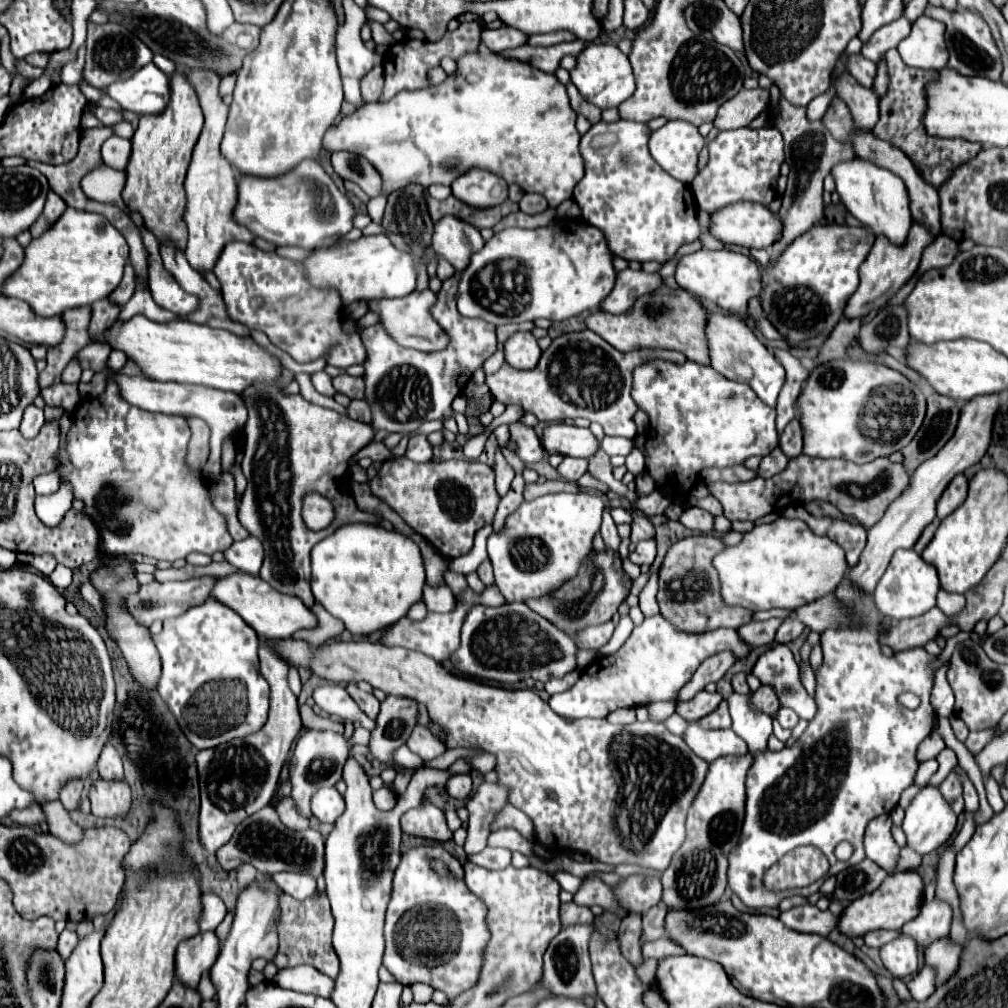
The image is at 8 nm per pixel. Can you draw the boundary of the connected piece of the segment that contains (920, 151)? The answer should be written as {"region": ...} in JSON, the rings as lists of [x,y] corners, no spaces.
{"region":[[[889,50],[885,54],[885,62],[887,62],[889,88],[887,94],[881,96],[881,106],[879,106],[881,118],[879,118],[879,126],[875,126],[875,134],[879,134],[879,138],[887,138],[889,142],[895,142],[895,146],[905,150],[905,154],[913,160],[923,180],[939,188],[951,176],[951,170],[955,170],[955,166],[963,164],[967,158],[973,158],[983,146],[975,142],[967,142],[963,138],[929,136],[923,124],[927,112],[927,84],[935,82],[939,78],[939,72],[915,70],[911,66],[905,66],[897,50]]]}

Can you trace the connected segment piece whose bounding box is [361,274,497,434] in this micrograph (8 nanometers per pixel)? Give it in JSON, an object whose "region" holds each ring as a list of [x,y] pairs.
{"region":[[[459,274],[443,282],[441,292],[437,294],[439,302],[431,308],[431,314],[447,332],[450,343],[443,352],[419,352],[399,346],[381,324],[369,326],[361,332],[363,344],[367,348],[365,360],[365,382],[367,382],[367,402],[373,410],[373,428],[387,432],[411,434],[425,420],[439,420],[451,408],[455,396],[459,396],[479,368],[495,350],[495,326],[483,320],[463,318],[455,306],[455,282]]]}

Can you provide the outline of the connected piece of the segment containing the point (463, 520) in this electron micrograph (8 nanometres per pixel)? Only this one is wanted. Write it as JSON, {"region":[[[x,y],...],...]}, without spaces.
{"region":[[[391,458],[383,462],[369,486],[373,494],[387,502],[405,520],[405,524],[451,560],[471,550],[475,532],[495,516],[499,504],[493,468],[473,460],[431,460],[417,464],[407,458]]]}

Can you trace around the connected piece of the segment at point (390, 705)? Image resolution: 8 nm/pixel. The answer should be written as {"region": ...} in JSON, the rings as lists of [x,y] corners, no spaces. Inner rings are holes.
{"region":[[[387,696],[381,702],[377,728],[371,732],[371,752],[381,762],[391,762],[391,752],[407,742],[419,722],[419,704],[405,696]]]}

